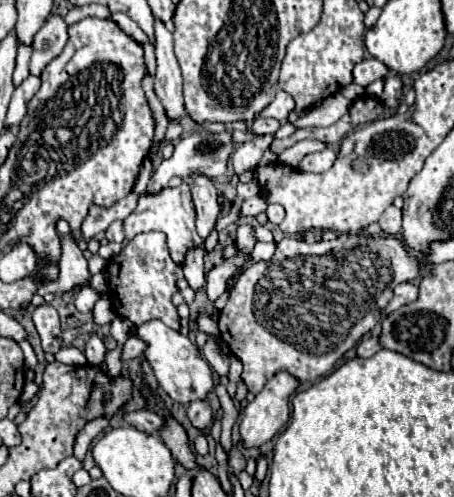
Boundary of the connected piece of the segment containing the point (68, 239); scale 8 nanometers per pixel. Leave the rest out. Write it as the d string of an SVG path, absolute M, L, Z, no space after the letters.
M57 220L57 234L61 240L61 258L59 258L59 280L37 288L36 294L45 296L47 292L71 292L75 286L87 286L89 270L83 252L79 250L71 226L67 220Z

